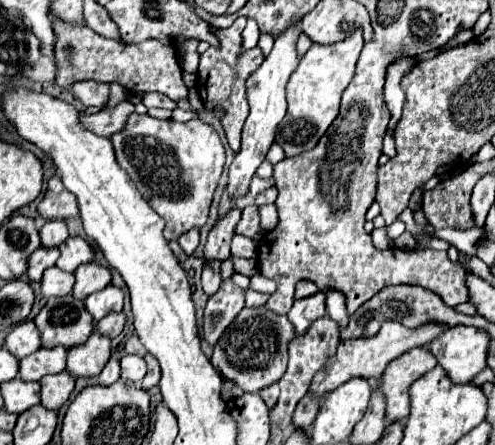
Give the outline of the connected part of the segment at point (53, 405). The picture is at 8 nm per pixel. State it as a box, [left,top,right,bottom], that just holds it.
[40,371,74,411]

